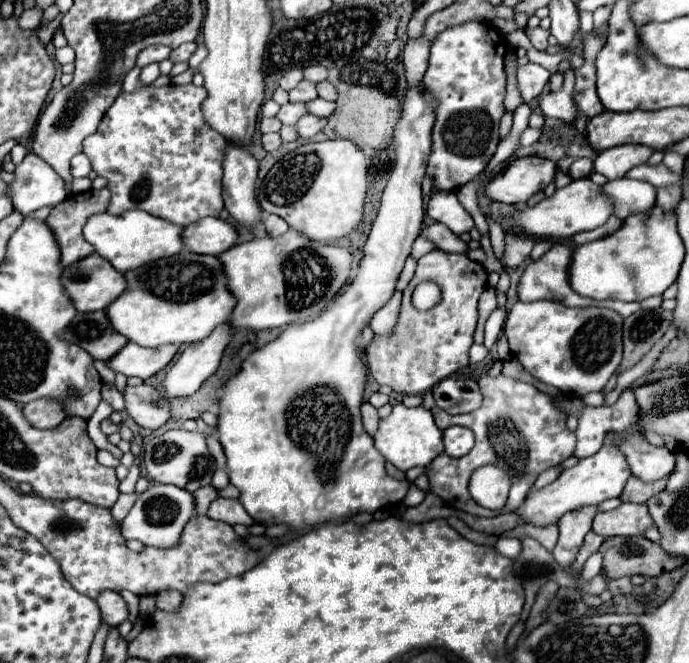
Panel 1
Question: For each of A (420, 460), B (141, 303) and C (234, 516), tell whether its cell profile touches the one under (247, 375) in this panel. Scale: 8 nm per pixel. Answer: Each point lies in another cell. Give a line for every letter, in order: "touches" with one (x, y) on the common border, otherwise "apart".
A: touches (378, 450)
B: apart
C: touches (246, 510)

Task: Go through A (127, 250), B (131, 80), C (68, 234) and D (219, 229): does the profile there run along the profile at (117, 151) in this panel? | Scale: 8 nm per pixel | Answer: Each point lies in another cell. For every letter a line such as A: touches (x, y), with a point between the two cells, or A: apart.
A: touches (149, 213)
B: touches (133, 90)
C: touches (109, 197)
D: touches (200, 219)

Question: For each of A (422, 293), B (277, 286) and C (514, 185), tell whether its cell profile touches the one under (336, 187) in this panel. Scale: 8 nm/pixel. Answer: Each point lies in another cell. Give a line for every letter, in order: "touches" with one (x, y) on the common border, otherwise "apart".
A: apart
B: touches (301, 234)
C: apart

